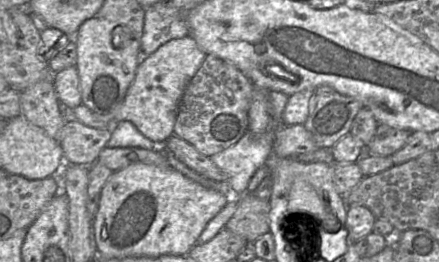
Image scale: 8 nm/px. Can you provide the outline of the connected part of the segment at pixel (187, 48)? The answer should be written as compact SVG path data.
M191 36L172 39L155 52L143 56L135 77L127 89L124 101L118 109L114 122L104 122L87 106L81 104L70 110L70 117L93 128L109 128L123 120L132 122L136 128L155 143L165 143L174 134L176 116L184 91L202 65L206 53Z

